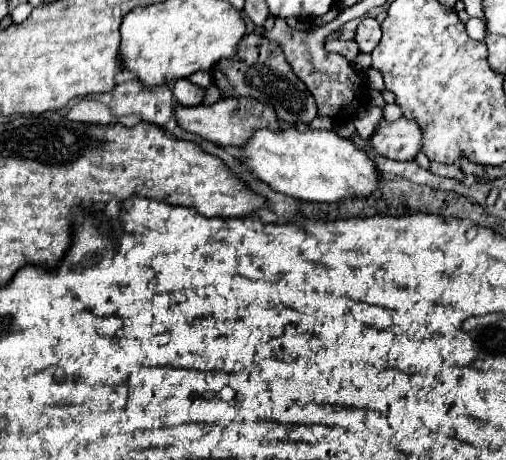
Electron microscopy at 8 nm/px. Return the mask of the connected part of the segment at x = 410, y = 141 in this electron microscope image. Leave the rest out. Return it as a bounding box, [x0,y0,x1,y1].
[370,118,422,160]

